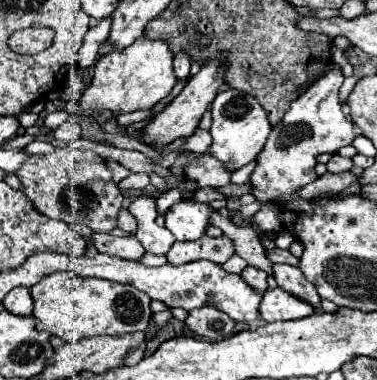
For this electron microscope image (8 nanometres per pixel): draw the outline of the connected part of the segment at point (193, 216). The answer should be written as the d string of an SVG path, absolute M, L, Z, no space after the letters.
M177 202L165 214L165 228L177 240L199 240L209 228L215 208L209 204Z

